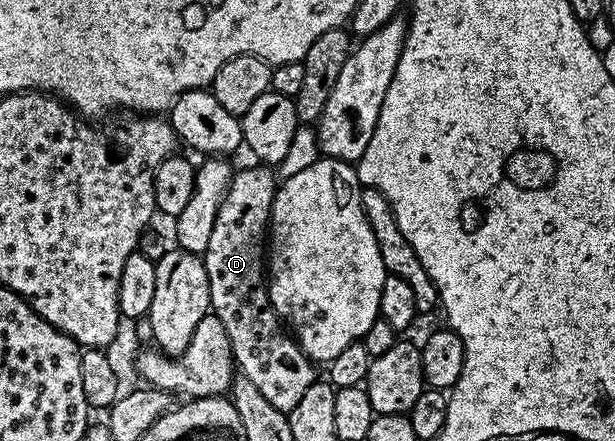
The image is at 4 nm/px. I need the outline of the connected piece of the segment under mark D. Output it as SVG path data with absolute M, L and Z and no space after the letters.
M251 165L255 166L249 167L248 170L236 169L232 173L229 188L223 192L223 199L217 208L217 220L213 220L213 236L209 236L209 248L201 257L205 272L209 276L211 310L219 317L221 324L225 324L225 332L229 332L231 354L235 357L238 373L253 380L261 396L265 396L265 400L269 400L273 408L289 412L297 404L297 400L301 400L301 396L305 396L305 392L317 381L317 366L303 353L299 343L288 333L279 315L269 305L265 281L265 243L269 238L277 178L267 171L270 169L262 165Z

